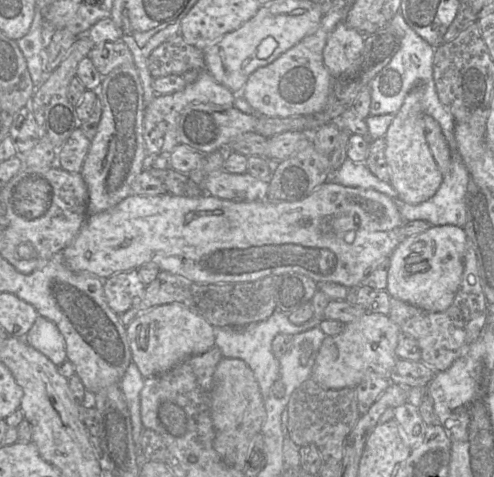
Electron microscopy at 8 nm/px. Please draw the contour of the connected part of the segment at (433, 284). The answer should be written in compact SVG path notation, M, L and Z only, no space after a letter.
M454 225L431 226L416 236L404 238L390 255L388 294L428 312L444 312L454 301L462 281L467 235Z

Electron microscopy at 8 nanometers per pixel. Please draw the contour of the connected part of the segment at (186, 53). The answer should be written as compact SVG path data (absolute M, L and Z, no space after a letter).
M176 34L154 49L148 58L148 68L153 78L168 75L182 76L186 71L205 69L204 52L186 43Z

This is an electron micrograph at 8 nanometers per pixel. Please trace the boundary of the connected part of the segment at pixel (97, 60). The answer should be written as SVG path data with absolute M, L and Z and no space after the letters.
M122 41L94 45L87 56L102 77L117 67L134 63L131 51Z

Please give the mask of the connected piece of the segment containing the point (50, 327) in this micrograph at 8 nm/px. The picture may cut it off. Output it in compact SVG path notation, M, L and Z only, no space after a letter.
M38 316L23 338L24 341L45 355L55 365L67 360L65 340L57 326L43 316Z

